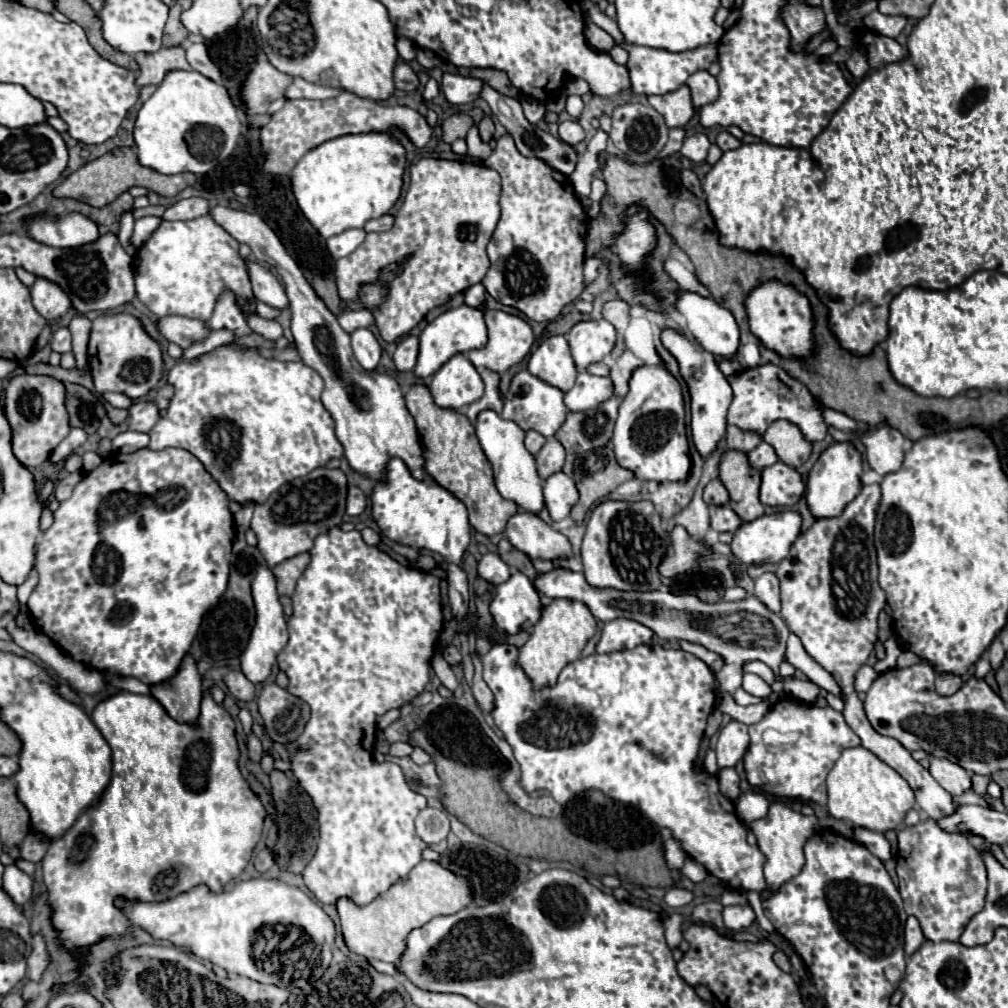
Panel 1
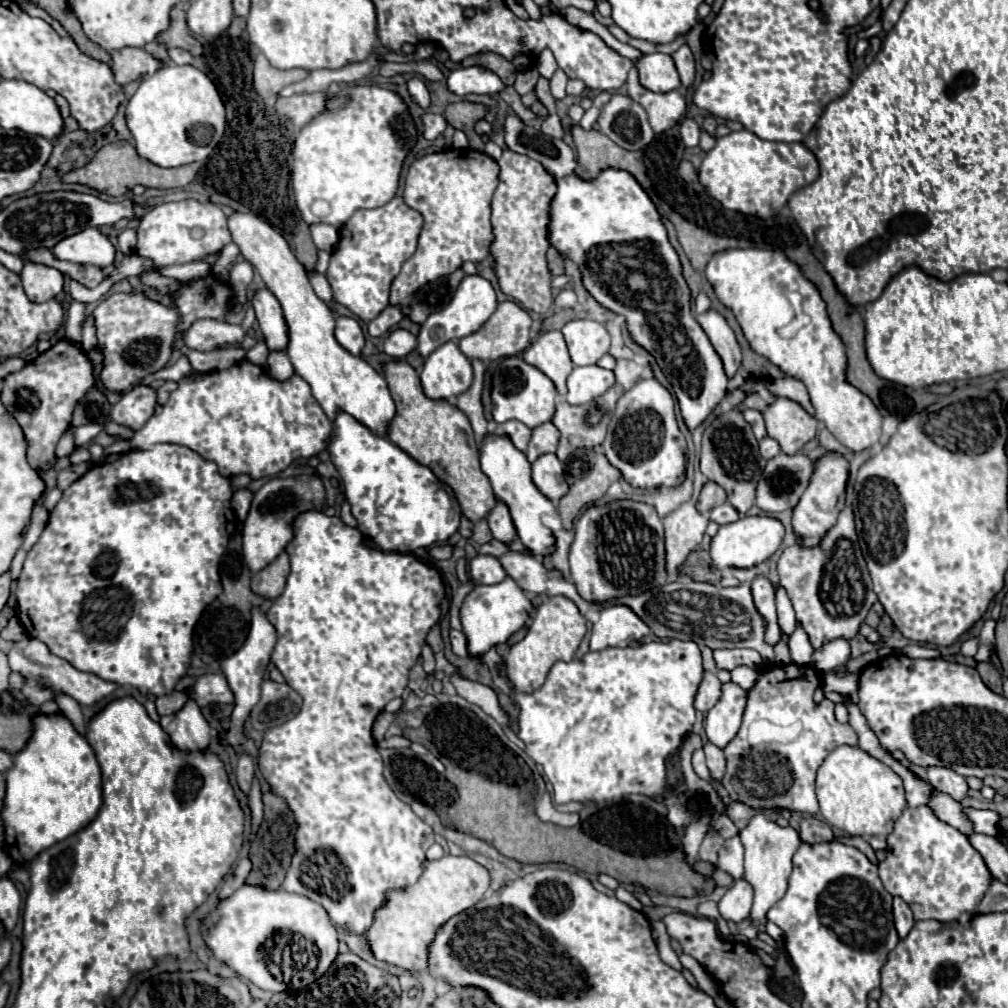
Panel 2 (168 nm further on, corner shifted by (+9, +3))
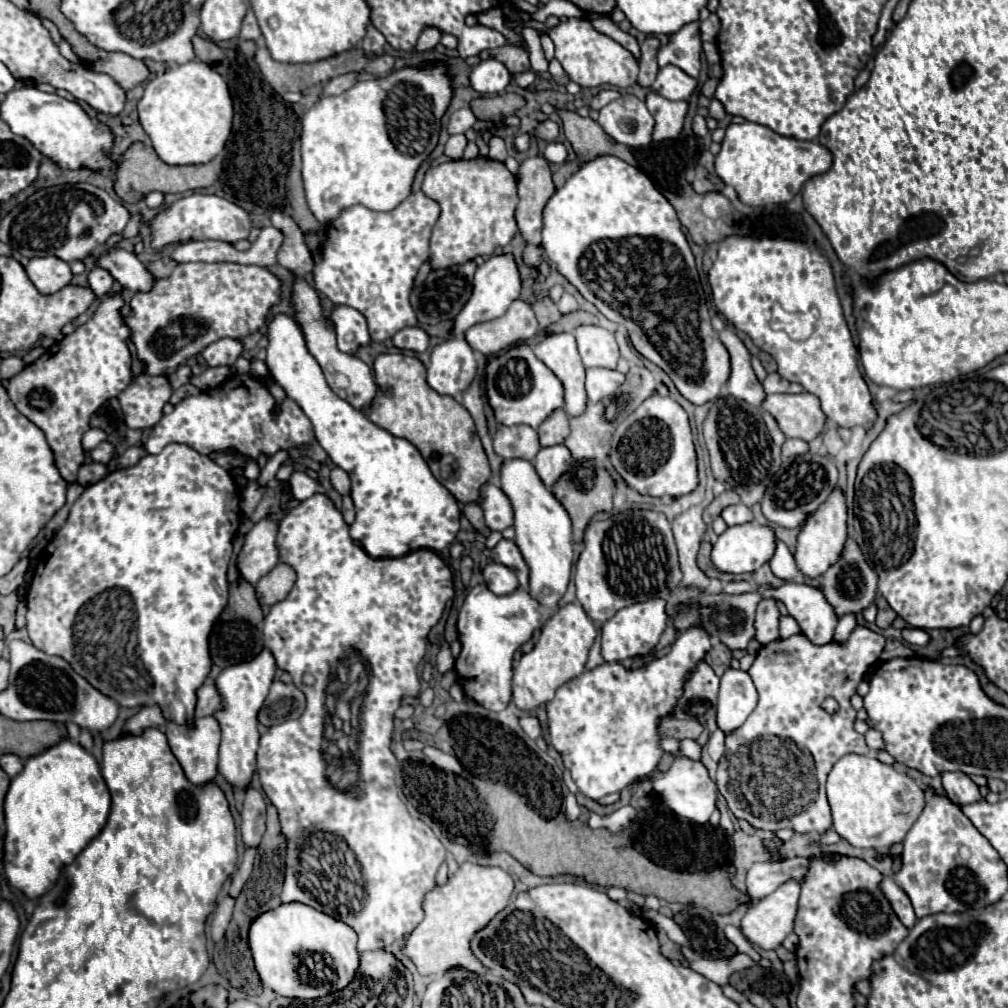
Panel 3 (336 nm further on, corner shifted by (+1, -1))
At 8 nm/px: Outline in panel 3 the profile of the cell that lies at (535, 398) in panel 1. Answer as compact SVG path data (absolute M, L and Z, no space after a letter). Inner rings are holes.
M520 343L500 351L486 367L486 397L500 425L526 423L534 429L554 411L564 407L560 379L534 355L530 343Z

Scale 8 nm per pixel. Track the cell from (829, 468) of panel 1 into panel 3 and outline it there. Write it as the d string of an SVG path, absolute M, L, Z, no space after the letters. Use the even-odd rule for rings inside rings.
M834 489L834 493L830 493L824 505L820 505L818 511L812 513L800 529L798 545L794 553L798 571L804 573L806 577L820 577L822 573L826 573L830 565L834 565L834 561L838 561L844 543L846 543L846 501L844 501L844 493L840 489Z

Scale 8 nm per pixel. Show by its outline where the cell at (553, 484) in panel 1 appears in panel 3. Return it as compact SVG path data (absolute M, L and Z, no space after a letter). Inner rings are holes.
M552 445L552 447L542 447L534 459L534 467L546 487L552 487L558 477L570 467L572 455L566 445Z

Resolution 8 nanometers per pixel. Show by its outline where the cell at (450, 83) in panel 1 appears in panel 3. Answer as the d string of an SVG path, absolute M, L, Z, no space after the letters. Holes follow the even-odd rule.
M486 59L472 69L470 81L478 93L494 95L506 89L506 85L510 83L510 71L498 59Z

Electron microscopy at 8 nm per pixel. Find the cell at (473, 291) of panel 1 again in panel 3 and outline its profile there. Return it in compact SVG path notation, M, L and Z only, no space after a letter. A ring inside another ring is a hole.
M516 299L506 311L506 315L472 325L466 331L466 341L472 349L484 355L494 355L514 343L532 339L536 333L538 321L532 307L526 301Z

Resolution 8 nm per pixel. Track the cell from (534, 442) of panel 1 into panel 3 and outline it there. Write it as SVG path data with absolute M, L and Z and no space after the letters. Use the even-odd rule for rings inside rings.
M500 425L494 435L494 451L502 459L526 459L534 461L536 453L540 451L540 441L536 429L530 425Z

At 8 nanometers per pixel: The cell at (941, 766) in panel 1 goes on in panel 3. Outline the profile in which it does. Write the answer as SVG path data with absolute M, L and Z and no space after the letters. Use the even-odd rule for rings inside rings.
M944 773L942 783L946 789L946 795L958 805L970 805L982 799L978 785L964 773Z

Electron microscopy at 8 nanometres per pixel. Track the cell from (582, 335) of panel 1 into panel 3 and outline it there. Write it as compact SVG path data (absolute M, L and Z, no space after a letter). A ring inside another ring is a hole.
M582 325L574 329L574 337L576 337L584 367L616 369L620 353L618 353L616 339L610 331L594 325Z

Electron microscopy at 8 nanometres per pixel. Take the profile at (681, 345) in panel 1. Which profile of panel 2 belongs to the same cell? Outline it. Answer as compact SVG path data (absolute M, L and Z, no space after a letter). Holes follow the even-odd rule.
M606 169L594 181L584 181L578 175L562 177L558 179L558 193L550 205L548 229L552 247L564 253L566 259L578 263L588 293L606 309L622 313L632 339L654 355L676 393L684 423L690 431L694 431L726 397L728 377L722 369L718 353L692 315L690 289L682 277L680 259L672 249L666 227L662 225L662 219L646 191L630 173L618 169Z

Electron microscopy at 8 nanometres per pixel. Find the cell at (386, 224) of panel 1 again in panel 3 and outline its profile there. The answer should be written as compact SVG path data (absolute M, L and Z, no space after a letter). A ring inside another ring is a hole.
M422 191L410 193L396 209L386 213L370 211L362 205L346 207L334 221L326 225L326 237L322 243L322 261L314 265L312 277L316 291L324 293L336 305L348 305L358 309L368 323L368 331L372 341L382 343L392 339L396 331L408 325L416 325L416 313L408 301L416 273L420 265L428 259L428 241L434 223L438 221L440 207L434 199L426 197Z

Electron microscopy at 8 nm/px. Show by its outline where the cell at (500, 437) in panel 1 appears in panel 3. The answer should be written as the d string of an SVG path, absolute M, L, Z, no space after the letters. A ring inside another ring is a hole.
M512 459L502 465L500 471L502 491L510 499L514 507L514 529L516 529L516 545L528 565L530 589L528 593L544 607L556 611L558 601L566 593L570 573L572 573L572 523L556 501L556 497L542 485L538 473L534 473L534 465L524 459Z

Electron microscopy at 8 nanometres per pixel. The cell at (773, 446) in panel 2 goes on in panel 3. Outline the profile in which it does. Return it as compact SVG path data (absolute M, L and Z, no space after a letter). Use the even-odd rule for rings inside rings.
M786 439L786 443L782 445L782 455L784 457L794 457L794 455L802 455L808 451L808 443L802 439Z

